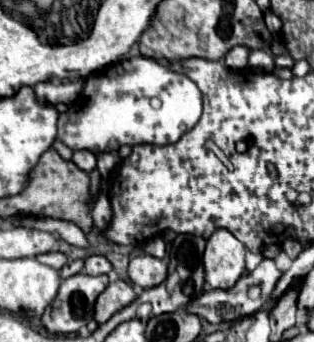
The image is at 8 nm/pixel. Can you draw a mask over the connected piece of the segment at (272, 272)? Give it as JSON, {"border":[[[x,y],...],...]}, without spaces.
{"border":[[[263,259],[257,265],[257,269],[253,269],[249,275],[241,277],[235,283],[235,287],[205,291],[199,297],[195,297],[191,303],[187,303],[185,311],[203,317],[209,323],[221,323],[221,321],[233,321],[233,319],[241,319],[241,317],[249,317],[269,301],[269,295],[271,295],[279,277],[281,277],[281,271],[275,267],[275,263],[271,259]]]}

